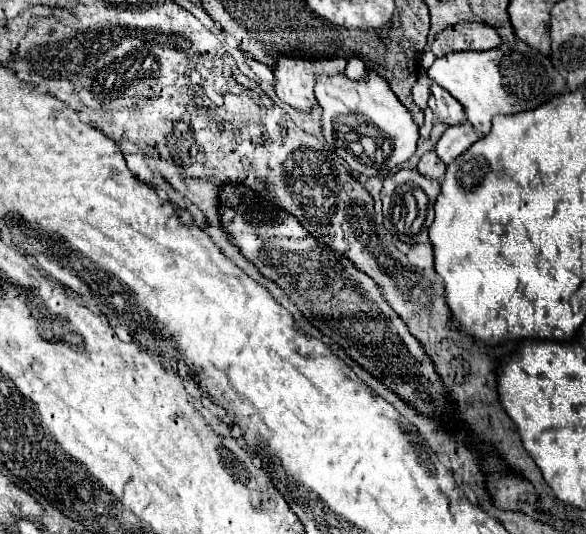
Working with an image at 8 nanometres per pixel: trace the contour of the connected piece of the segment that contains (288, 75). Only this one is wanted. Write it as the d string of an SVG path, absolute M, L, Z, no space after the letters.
M278 58L274 68L276 94L282 102L298 112L310 114L316 108L314 82L320 74L344 74L346 60L300 60L300 58Z

